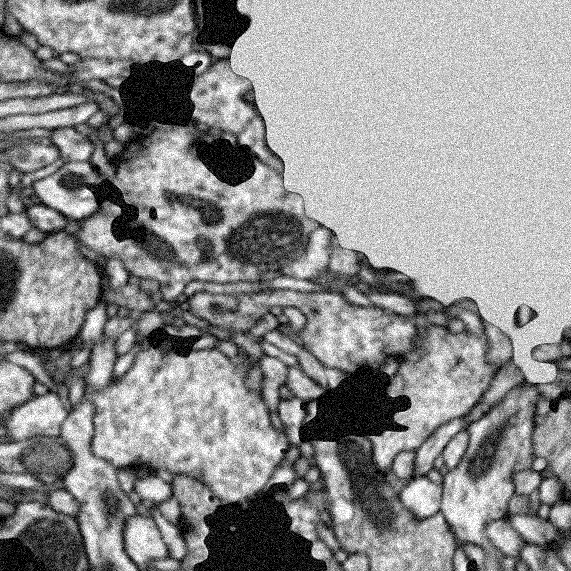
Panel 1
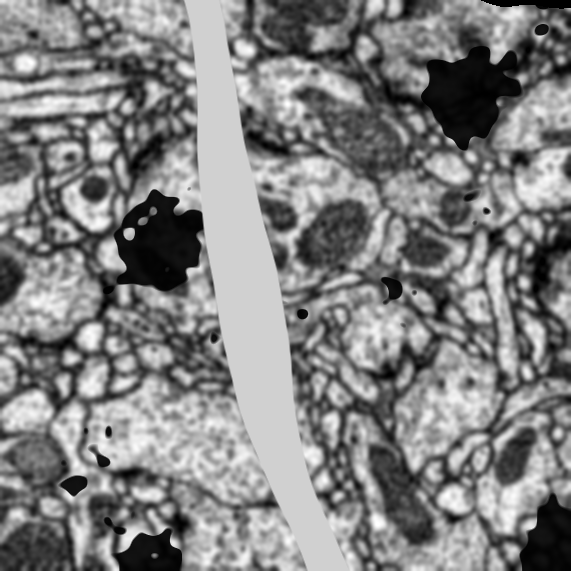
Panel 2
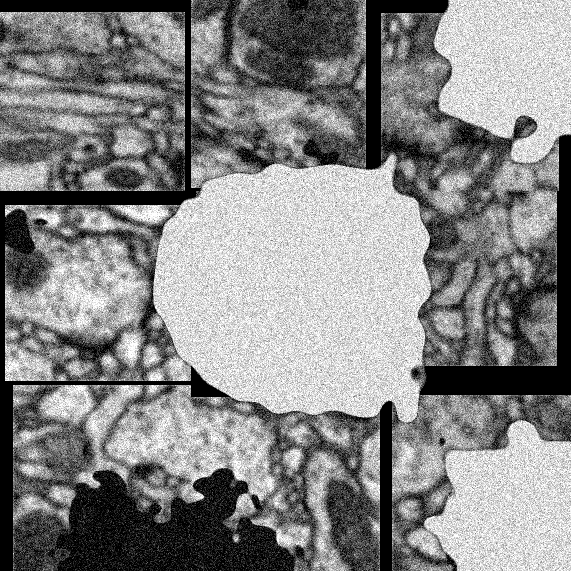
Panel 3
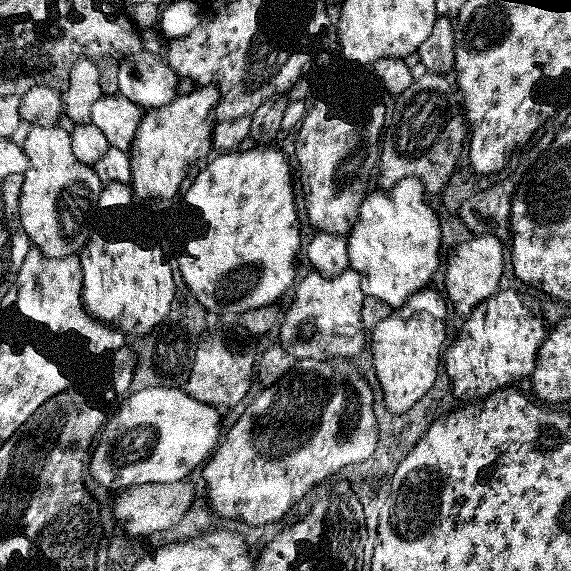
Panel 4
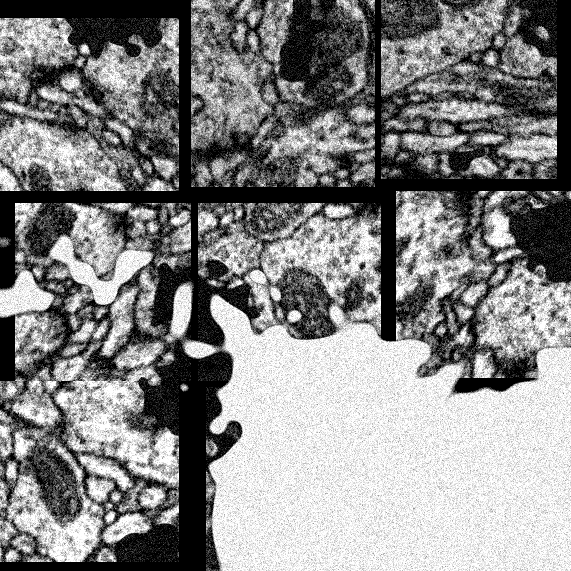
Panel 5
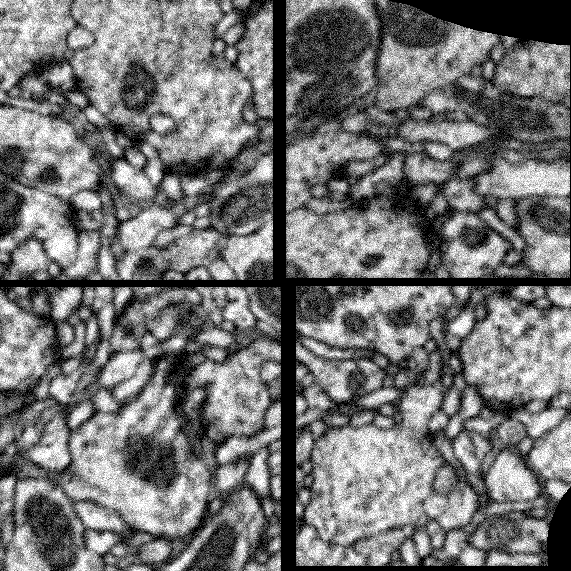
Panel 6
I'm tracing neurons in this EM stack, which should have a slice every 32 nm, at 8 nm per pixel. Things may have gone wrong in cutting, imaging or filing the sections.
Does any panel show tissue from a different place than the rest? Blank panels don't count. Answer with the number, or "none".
4

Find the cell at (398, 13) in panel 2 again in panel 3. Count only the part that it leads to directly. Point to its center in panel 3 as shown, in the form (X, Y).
(404, 44)

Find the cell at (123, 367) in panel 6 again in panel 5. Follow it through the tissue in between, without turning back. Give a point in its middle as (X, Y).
(139, 354)

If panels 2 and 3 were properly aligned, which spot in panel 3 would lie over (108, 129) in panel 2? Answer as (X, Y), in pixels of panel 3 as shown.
(135, 130)

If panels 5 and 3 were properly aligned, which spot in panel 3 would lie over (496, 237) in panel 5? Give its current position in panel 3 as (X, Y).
(159, 214)

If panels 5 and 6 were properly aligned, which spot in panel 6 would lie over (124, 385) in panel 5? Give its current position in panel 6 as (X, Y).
(138, 423)

